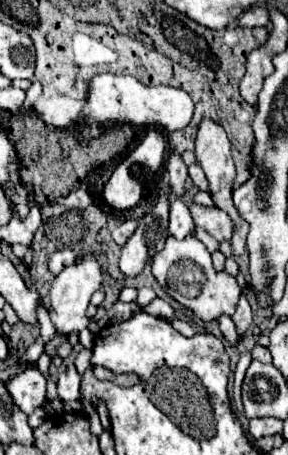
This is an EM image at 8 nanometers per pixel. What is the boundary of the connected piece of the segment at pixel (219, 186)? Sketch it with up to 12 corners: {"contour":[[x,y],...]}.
{"contour":[[203,119],[195,155],[211,197],[233,221],[233,255],[245,253],[249,225],[231,201],[235,167],[225,129]]}

